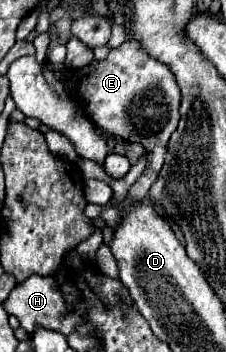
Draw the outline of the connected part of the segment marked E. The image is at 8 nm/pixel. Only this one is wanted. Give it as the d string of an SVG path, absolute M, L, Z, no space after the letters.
M123 42L105 60L91 60L91 64L71 68L67 74L71 80L71 96L83 104L85 114L105 136L121 138L121 142L139 142L149 152L169 144L179 122L181 92L173 72L145 54L135 42Z

